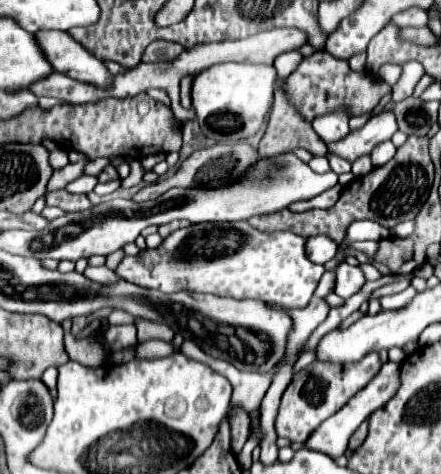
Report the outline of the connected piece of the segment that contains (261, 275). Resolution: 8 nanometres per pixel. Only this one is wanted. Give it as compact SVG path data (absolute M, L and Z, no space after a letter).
M194 224L172 232L156 250L142 250L138 256L126 256L116 274L142 288L154 288L166 294L190 290L230 296L236 300L254 298L278 302L286 308L304 308L316 290L324 266L312 264L304 254L306 238L292 232L260 232L250 224Z

